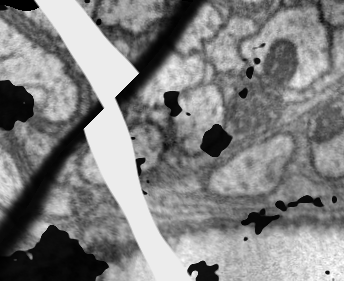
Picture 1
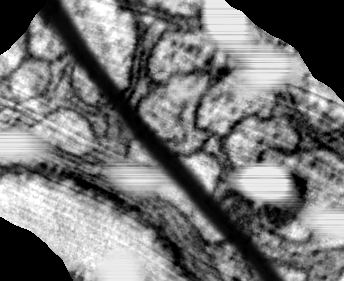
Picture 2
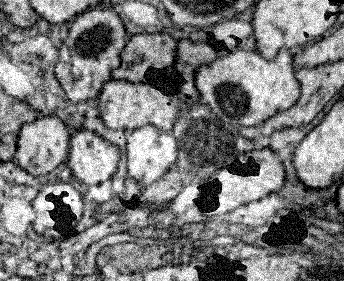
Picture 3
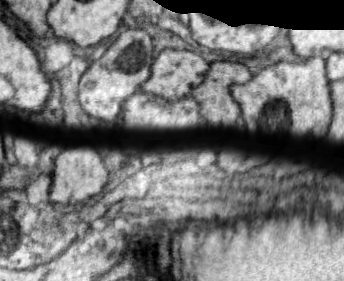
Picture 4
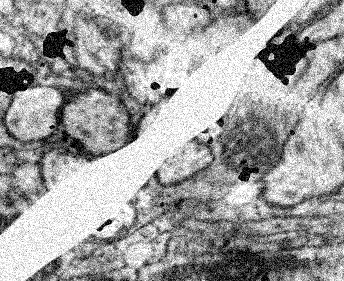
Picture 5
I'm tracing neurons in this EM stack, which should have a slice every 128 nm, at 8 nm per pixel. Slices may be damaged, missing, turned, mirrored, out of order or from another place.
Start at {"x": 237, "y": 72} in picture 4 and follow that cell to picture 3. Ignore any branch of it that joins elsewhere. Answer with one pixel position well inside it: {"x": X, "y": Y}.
{"x": 190, "y": 54}

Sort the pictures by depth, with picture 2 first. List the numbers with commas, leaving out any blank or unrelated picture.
2, 1, 4, 3, 5

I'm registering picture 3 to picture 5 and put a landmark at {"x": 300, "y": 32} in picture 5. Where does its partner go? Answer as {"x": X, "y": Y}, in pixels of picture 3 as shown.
{"x": 290, "y": 56}

